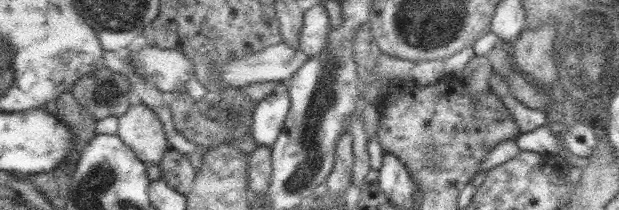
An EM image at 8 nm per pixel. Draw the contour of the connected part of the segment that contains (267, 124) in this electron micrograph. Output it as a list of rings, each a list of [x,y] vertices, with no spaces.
[[[282,81],[270,95],[257,104],[258,108],[252,116],[254,121],[252,136],[258,146],[266,146],[270,149],[274,146],[286,120],[286,115],[290,111],[290,105],[287,82]]]

